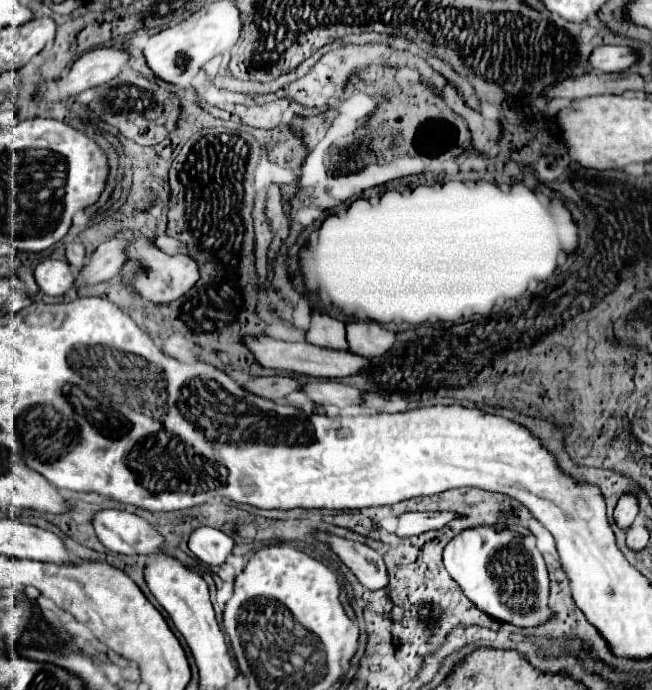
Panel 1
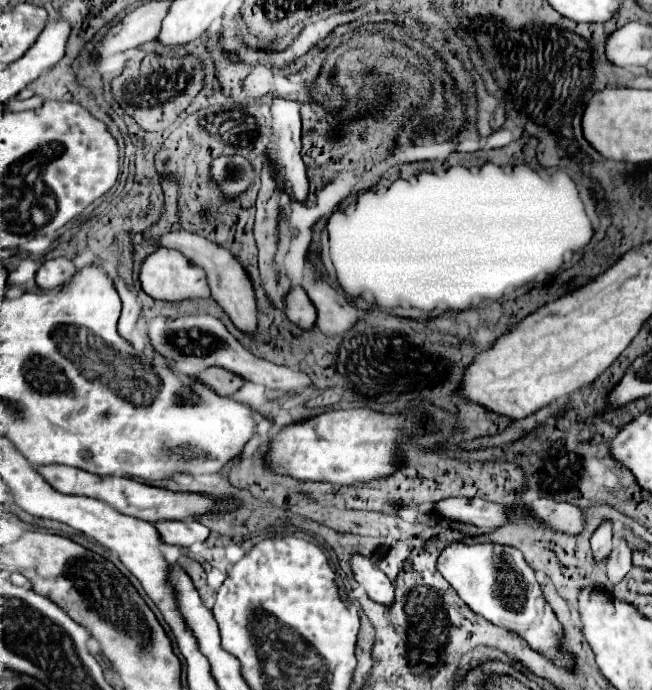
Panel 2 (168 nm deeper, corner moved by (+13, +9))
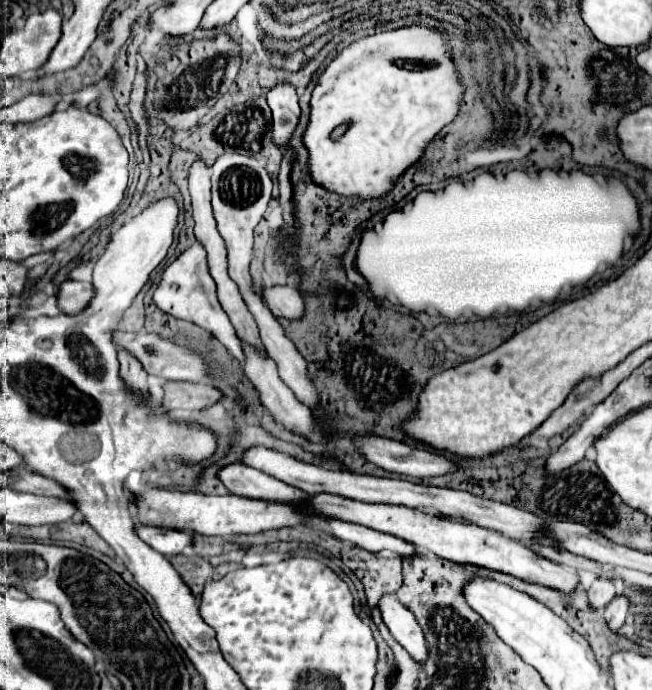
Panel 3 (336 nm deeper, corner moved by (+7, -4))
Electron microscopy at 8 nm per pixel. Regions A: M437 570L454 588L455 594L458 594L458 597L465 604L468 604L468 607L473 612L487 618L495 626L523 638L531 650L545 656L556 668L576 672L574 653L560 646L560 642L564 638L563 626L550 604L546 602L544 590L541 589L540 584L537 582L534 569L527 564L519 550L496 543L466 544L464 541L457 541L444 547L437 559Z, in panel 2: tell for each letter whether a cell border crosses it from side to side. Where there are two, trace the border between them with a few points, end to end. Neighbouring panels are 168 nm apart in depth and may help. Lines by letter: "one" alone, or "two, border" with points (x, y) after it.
A: one

